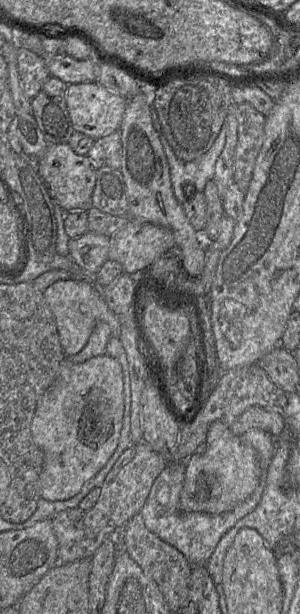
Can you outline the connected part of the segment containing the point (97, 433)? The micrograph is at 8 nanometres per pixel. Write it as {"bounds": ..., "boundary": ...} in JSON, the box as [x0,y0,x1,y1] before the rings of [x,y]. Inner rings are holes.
{"bounds":[31,354,124,501],"boundary":[[[105,354],[81,364],[72,363],[69,358],[62,361],[56,380],[38,400],[31,423],[32,439],[44,454],[39,479],[41,498],[48,501],[70,499],[105,466],[118,445],[123,413],[124,381],[118,360]]]}

